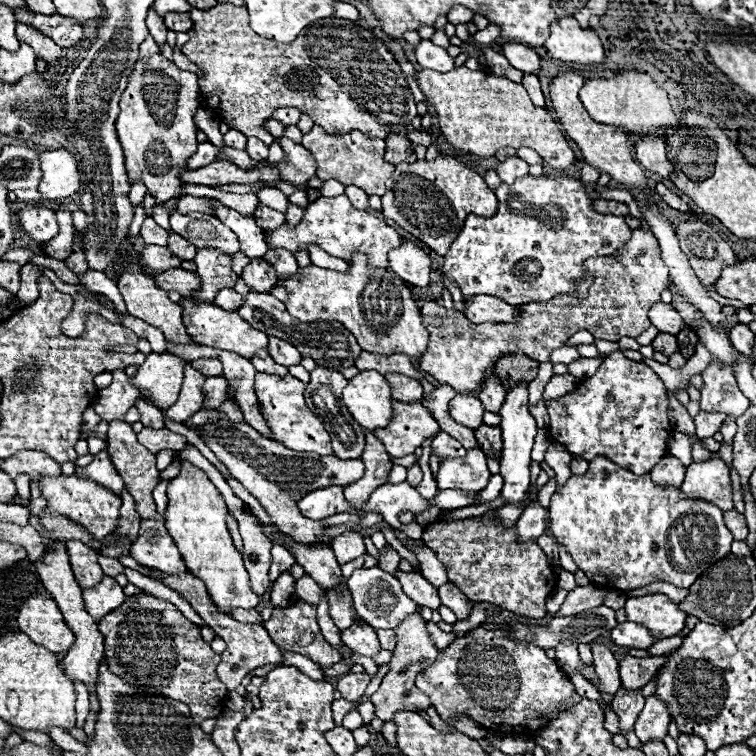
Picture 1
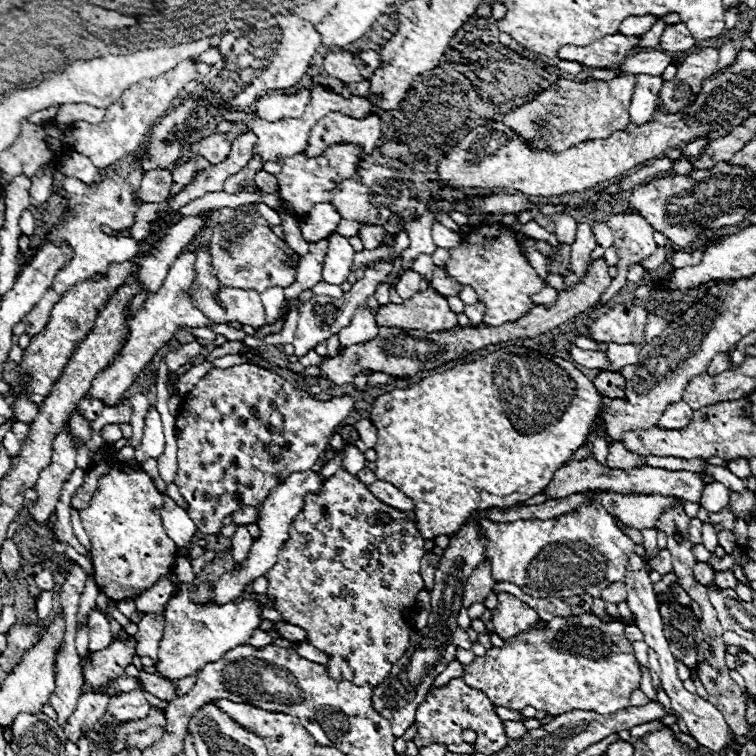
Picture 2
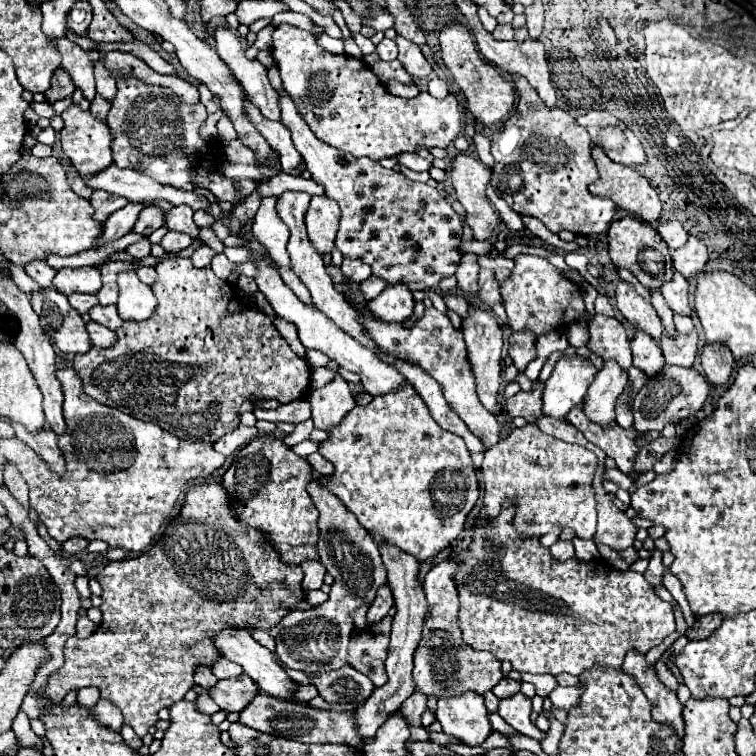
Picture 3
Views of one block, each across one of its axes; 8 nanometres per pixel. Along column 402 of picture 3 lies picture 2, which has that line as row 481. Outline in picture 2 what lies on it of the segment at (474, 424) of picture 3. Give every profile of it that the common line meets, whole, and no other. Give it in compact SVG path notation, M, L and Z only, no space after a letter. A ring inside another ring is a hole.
M338 470L330 480L326 480L322 484L318 494L310 494L308 492L304 496L304 508L302 508L302 512L298 512L298 516L290 524L290 540L280 548L278 562L266 574L268 580L270 580L266 596L276 600L274 608L284 616L286 622L290 622L294 626L300 626L300 628L306 628L306 634L308 634L306 642L314 644L318 650L322 650L322 652L332 656L330 664L326 664L326 668L328 668L328 672L330 672L330 676L334 680L348 680L348 682L354 682L354 684L376 686L376 684L380 684L380 682L384 682L388 678L392 664L400 656L404 656L404 652L408 648L408 640L410 640L410 632L412 632L410 614L412 614L412 610L416 606L416 594L424 588L424 580L420 576L420 560L422 560L422 556L424 556L424 538L420 536L416 524L410 522L404 512L400 512L396 508L390 508L384 502L380 502L368 490L368 486L362 484L354 474L350 474L346 470Z

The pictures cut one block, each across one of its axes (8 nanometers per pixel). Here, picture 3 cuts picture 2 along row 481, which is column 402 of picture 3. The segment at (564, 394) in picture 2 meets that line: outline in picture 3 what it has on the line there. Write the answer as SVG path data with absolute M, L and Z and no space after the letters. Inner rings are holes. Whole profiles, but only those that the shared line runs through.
M410 382L396 394L380 394L366 406L354 406L338 426L328 430L328 440L320 442L318 452L334 466L332 476L318 476L320 486L332 490L374 540L398 546L418 562L436 558L460 538L466 516L478 500L476 470L464 440L432 420Z

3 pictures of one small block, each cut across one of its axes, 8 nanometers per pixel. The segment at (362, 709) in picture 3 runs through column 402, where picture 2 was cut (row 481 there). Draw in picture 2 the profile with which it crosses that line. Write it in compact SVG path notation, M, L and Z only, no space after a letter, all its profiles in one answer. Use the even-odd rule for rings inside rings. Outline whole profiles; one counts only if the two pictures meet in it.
M586 458L582 462L568 462L566 466L562 466L554 474L554 478L548 484L548 488L544 490L544 494L550 498L562 498L562 496L570 496L574 492L614 490L614 492L646 492L646 494L662 494L662 496L680 496L682 500L698 502L702 488L704 488L702 476L694 474L694 472L686 472L686 470L672 472L672 470L650 468L650 466L640 466L640 468L632 468L632 470L616 470L616 468L598 464L596 458Z

